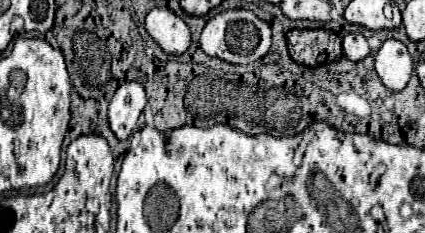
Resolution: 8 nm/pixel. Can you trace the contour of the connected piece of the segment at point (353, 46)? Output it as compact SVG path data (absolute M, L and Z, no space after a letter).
M349 33L343 37L343 53L351 61L361 61L363 57L369 55L369 45L367 39L361 33Z

